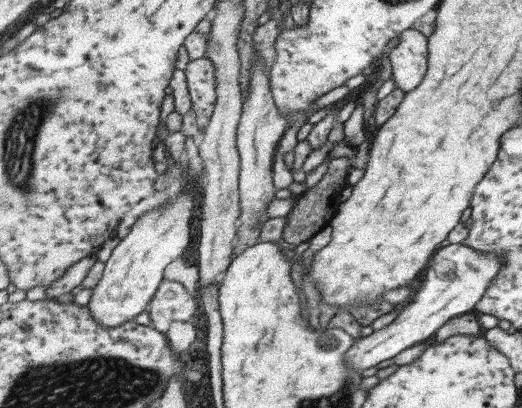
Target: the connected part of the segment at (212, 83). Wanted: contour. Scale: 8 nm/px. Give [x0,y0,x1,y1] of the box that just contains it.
[184,57,218,132]

